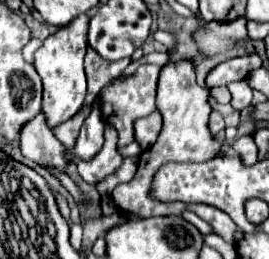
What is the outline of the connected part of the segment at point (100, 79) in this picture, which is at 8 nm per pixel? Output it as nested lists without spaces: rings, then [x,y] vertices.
[[[93,51],[93,63],[89,63],[89,71],[87,71],[87,97],[83,107],[89,107],[93,103],[93,99],[97,97],[97,93],[111,83],[113,79],[117,79],[117,75],[123,73],[123,69],[131,63],[131,59],[121,59],[121,61],[105,61],[101,59],[95,51]]]

